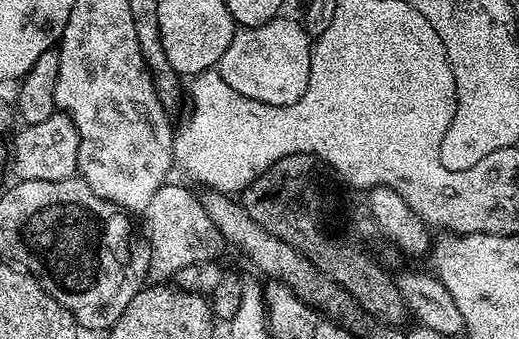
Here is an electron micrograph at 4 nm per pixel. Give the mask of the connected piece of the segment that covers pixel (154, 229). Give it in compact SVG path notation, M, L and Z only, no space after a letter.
M172 181L161 185L144 211L147 219L149 245L154 258L170 271L193 266L195 263L214 261L220 258L225 248L223 235L207 215L202 200L185 186Z

